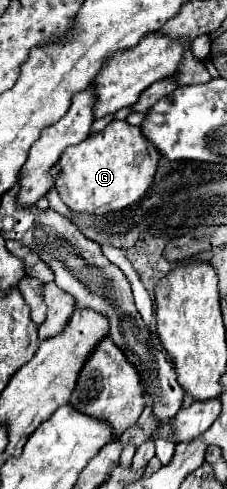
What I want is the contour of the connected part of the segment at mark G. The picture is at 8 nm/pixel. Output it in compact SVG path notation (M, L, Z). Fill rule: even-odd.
M111 121L105 131L69 147L51 173L55 173L55 189L69 209L105 215L109 211L125 209L143 197L155 179L157 161L159 151L141 137L139 127L131 127L125 121Z

